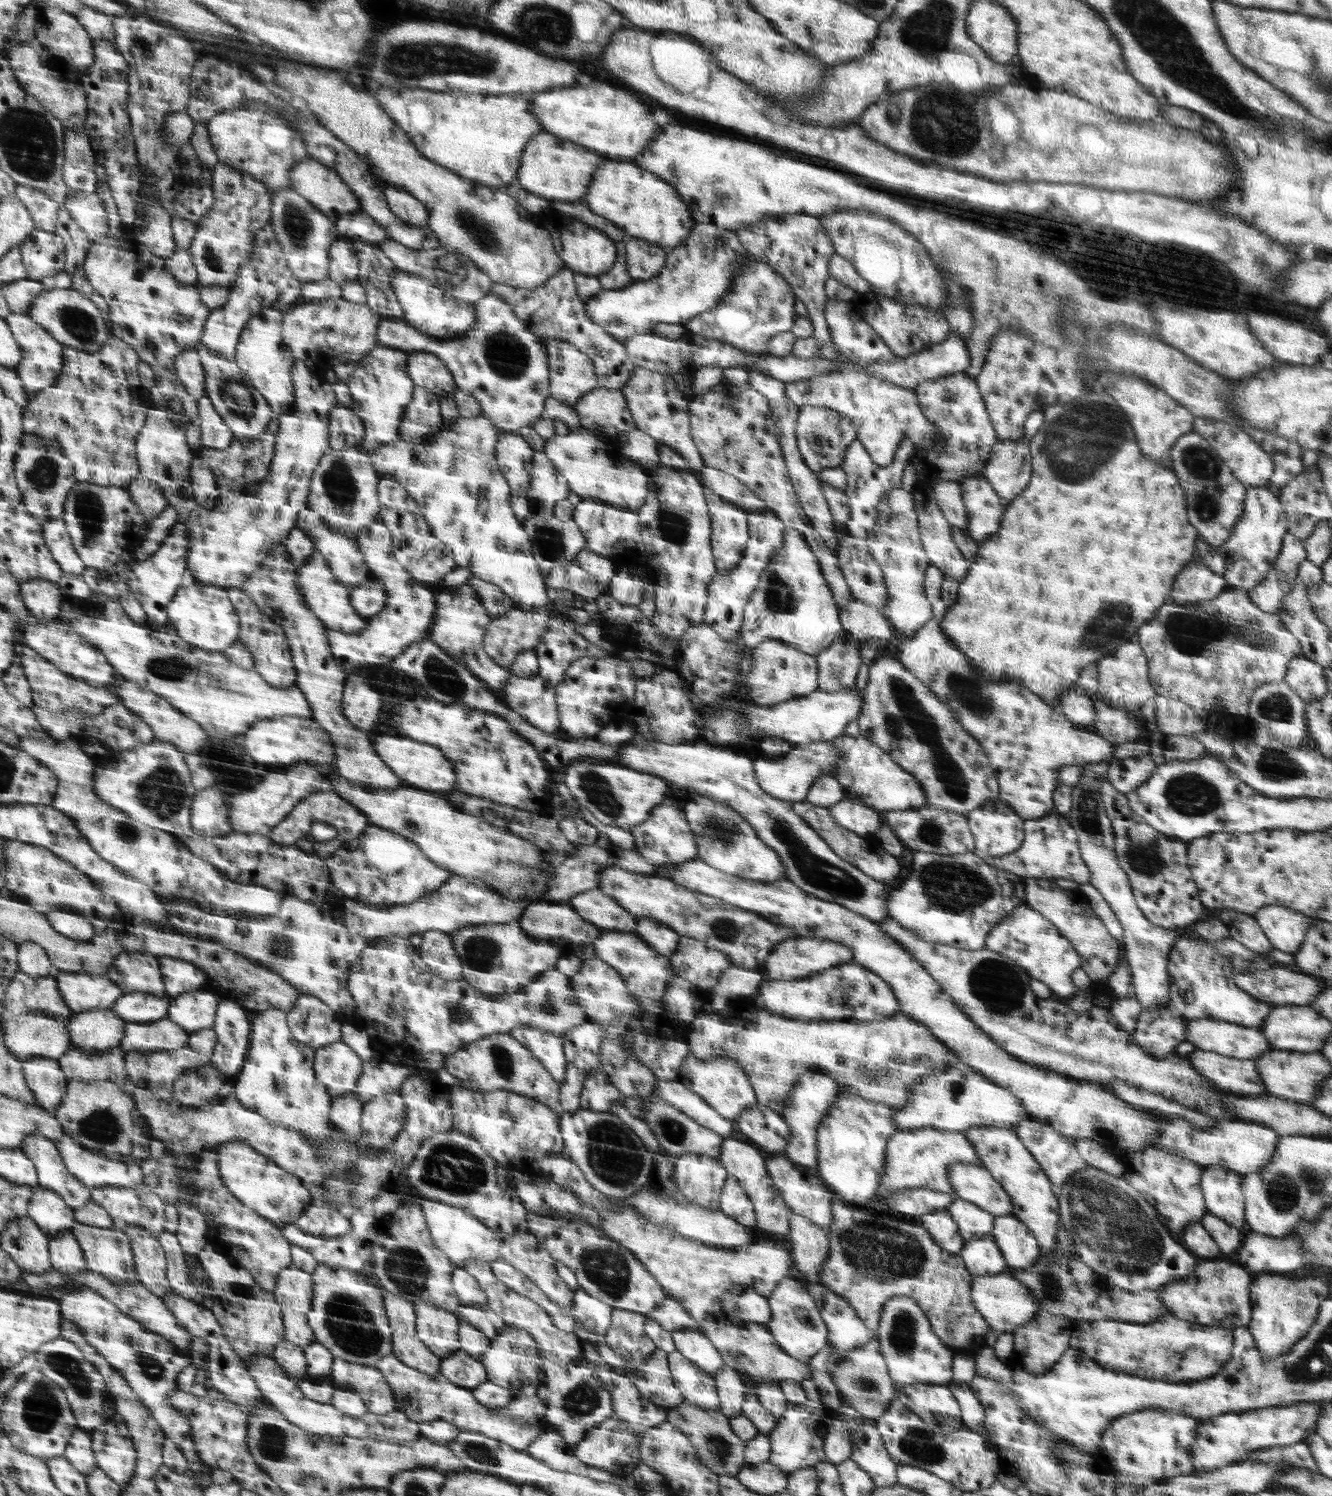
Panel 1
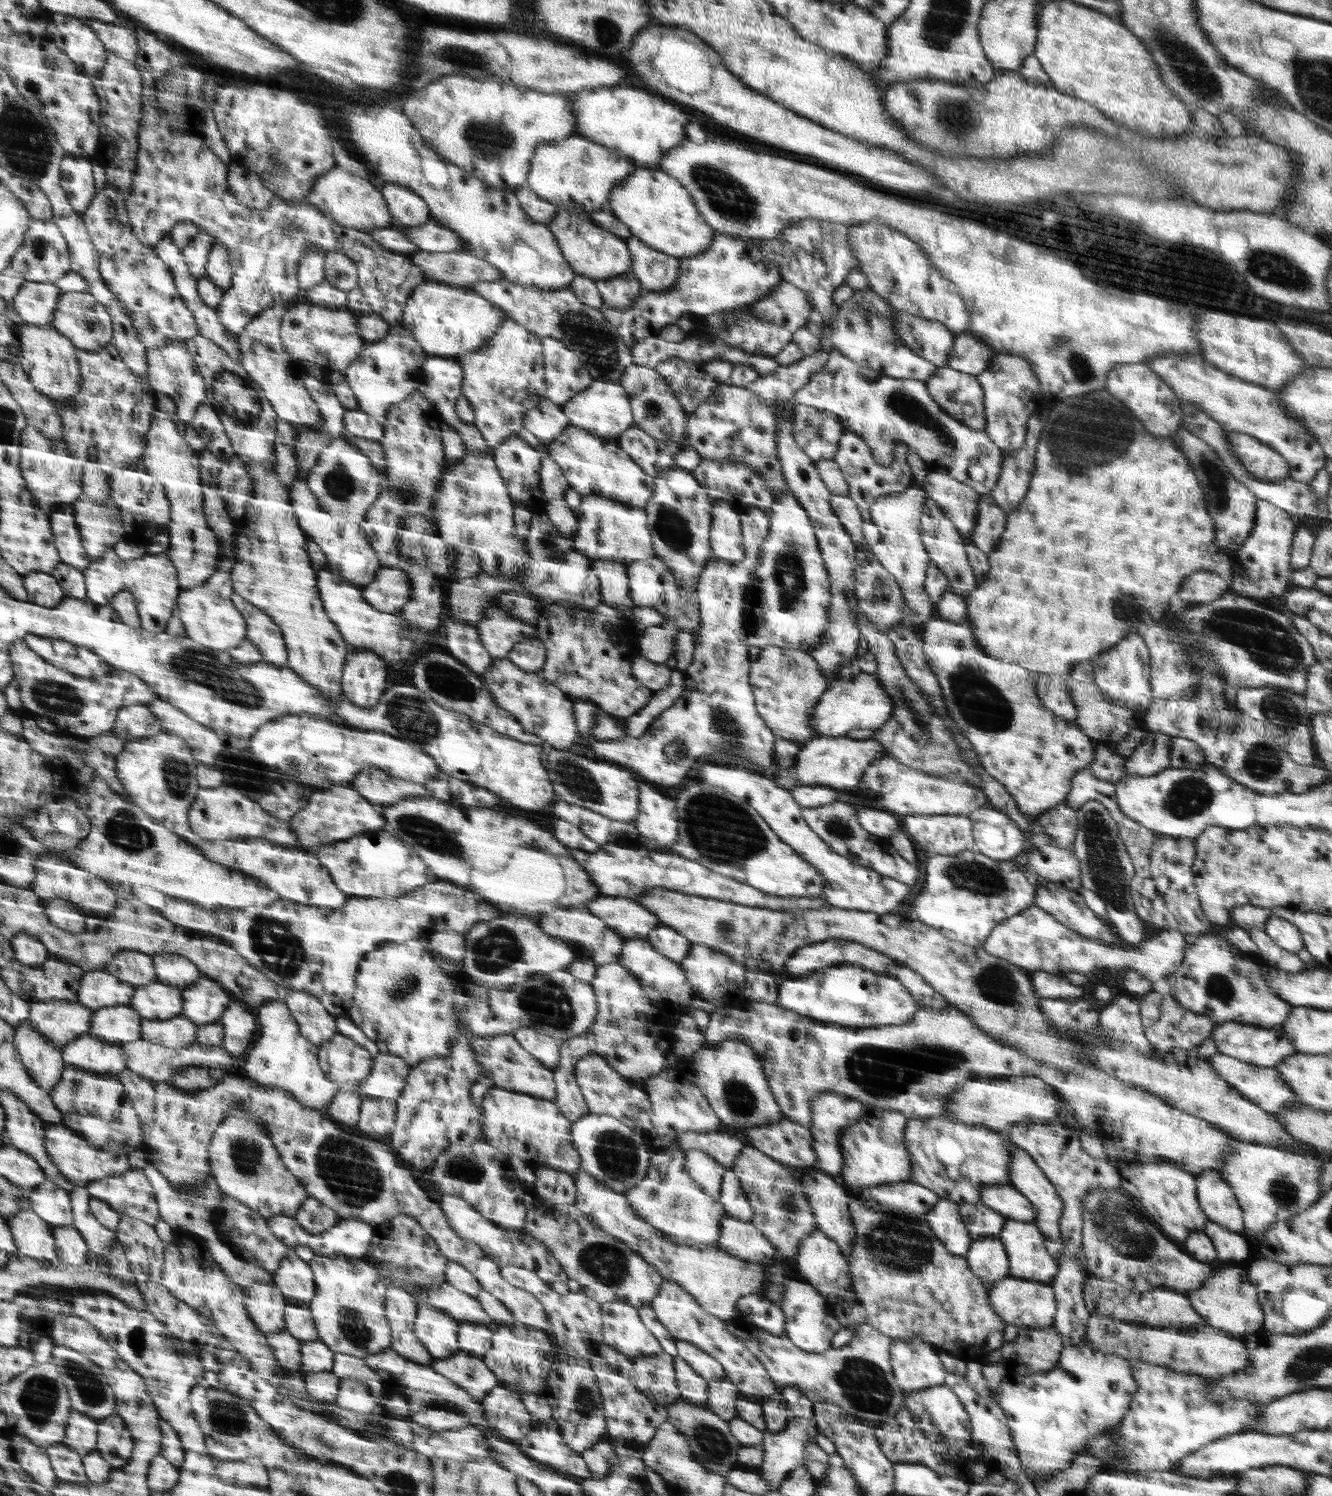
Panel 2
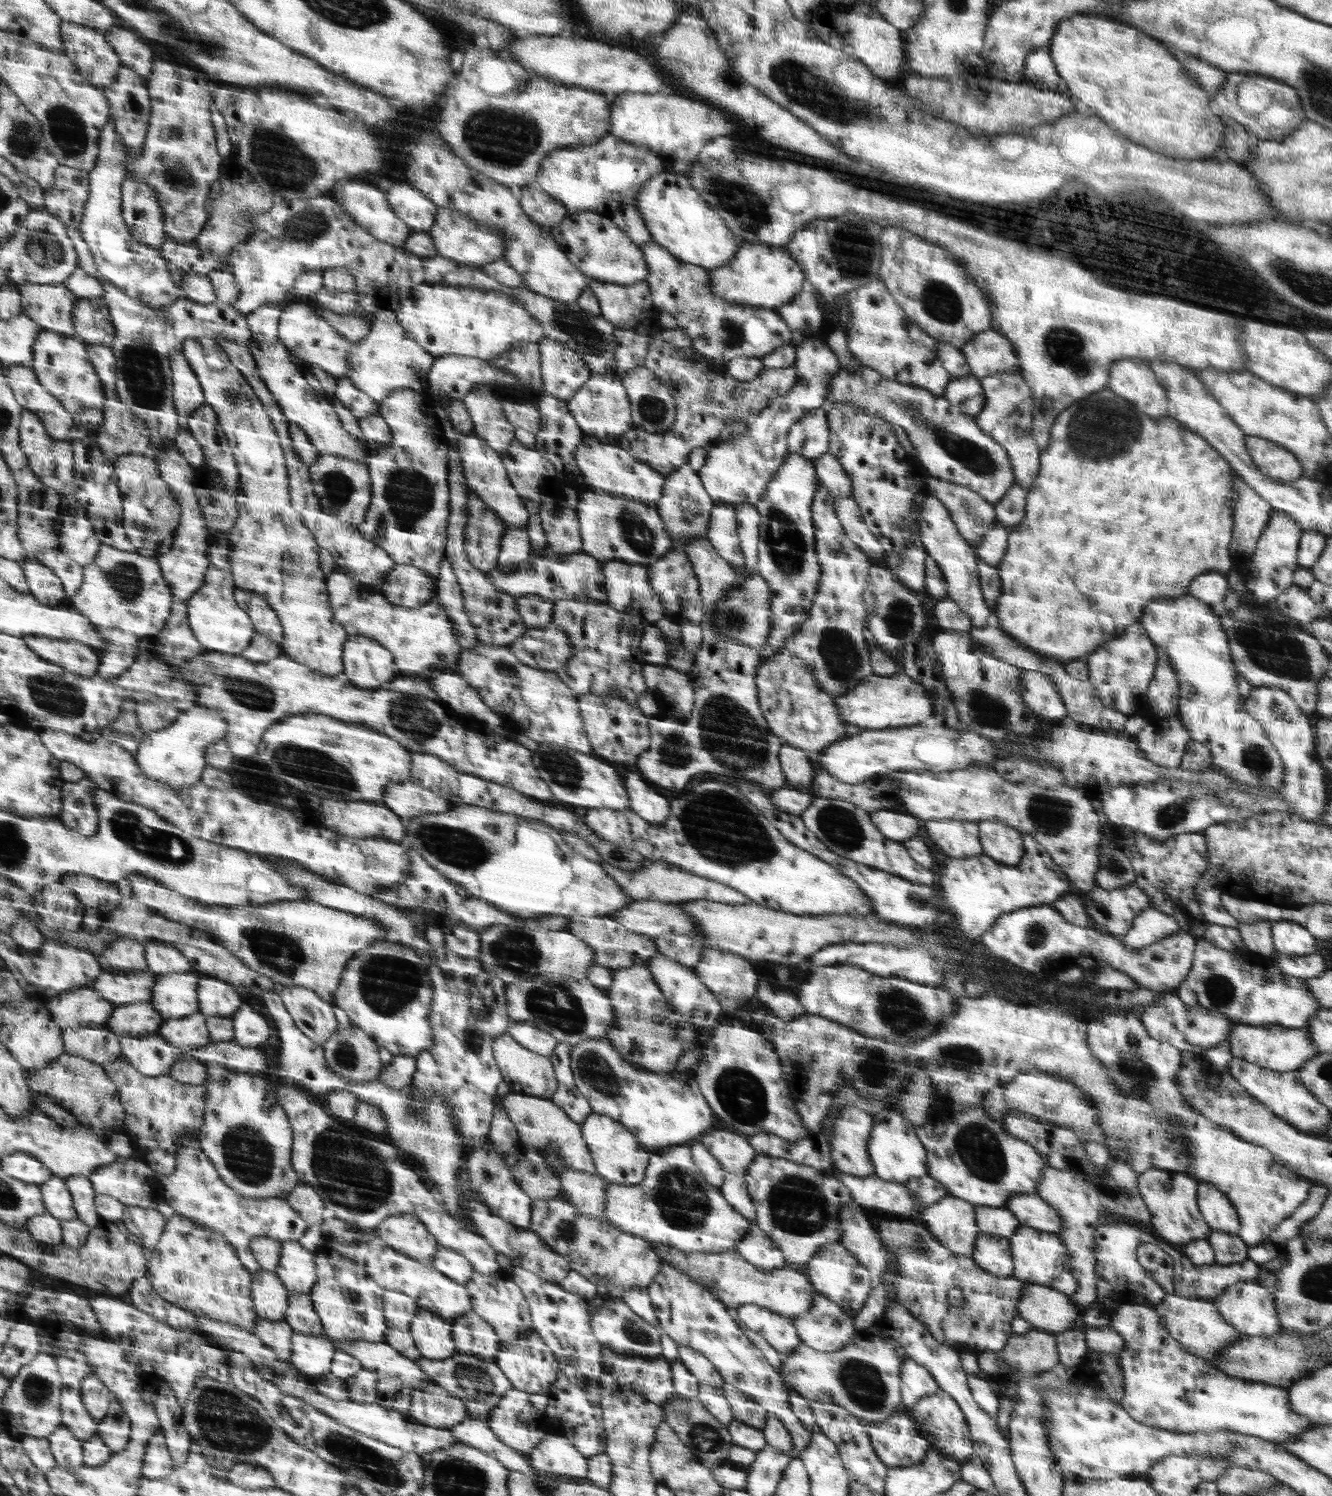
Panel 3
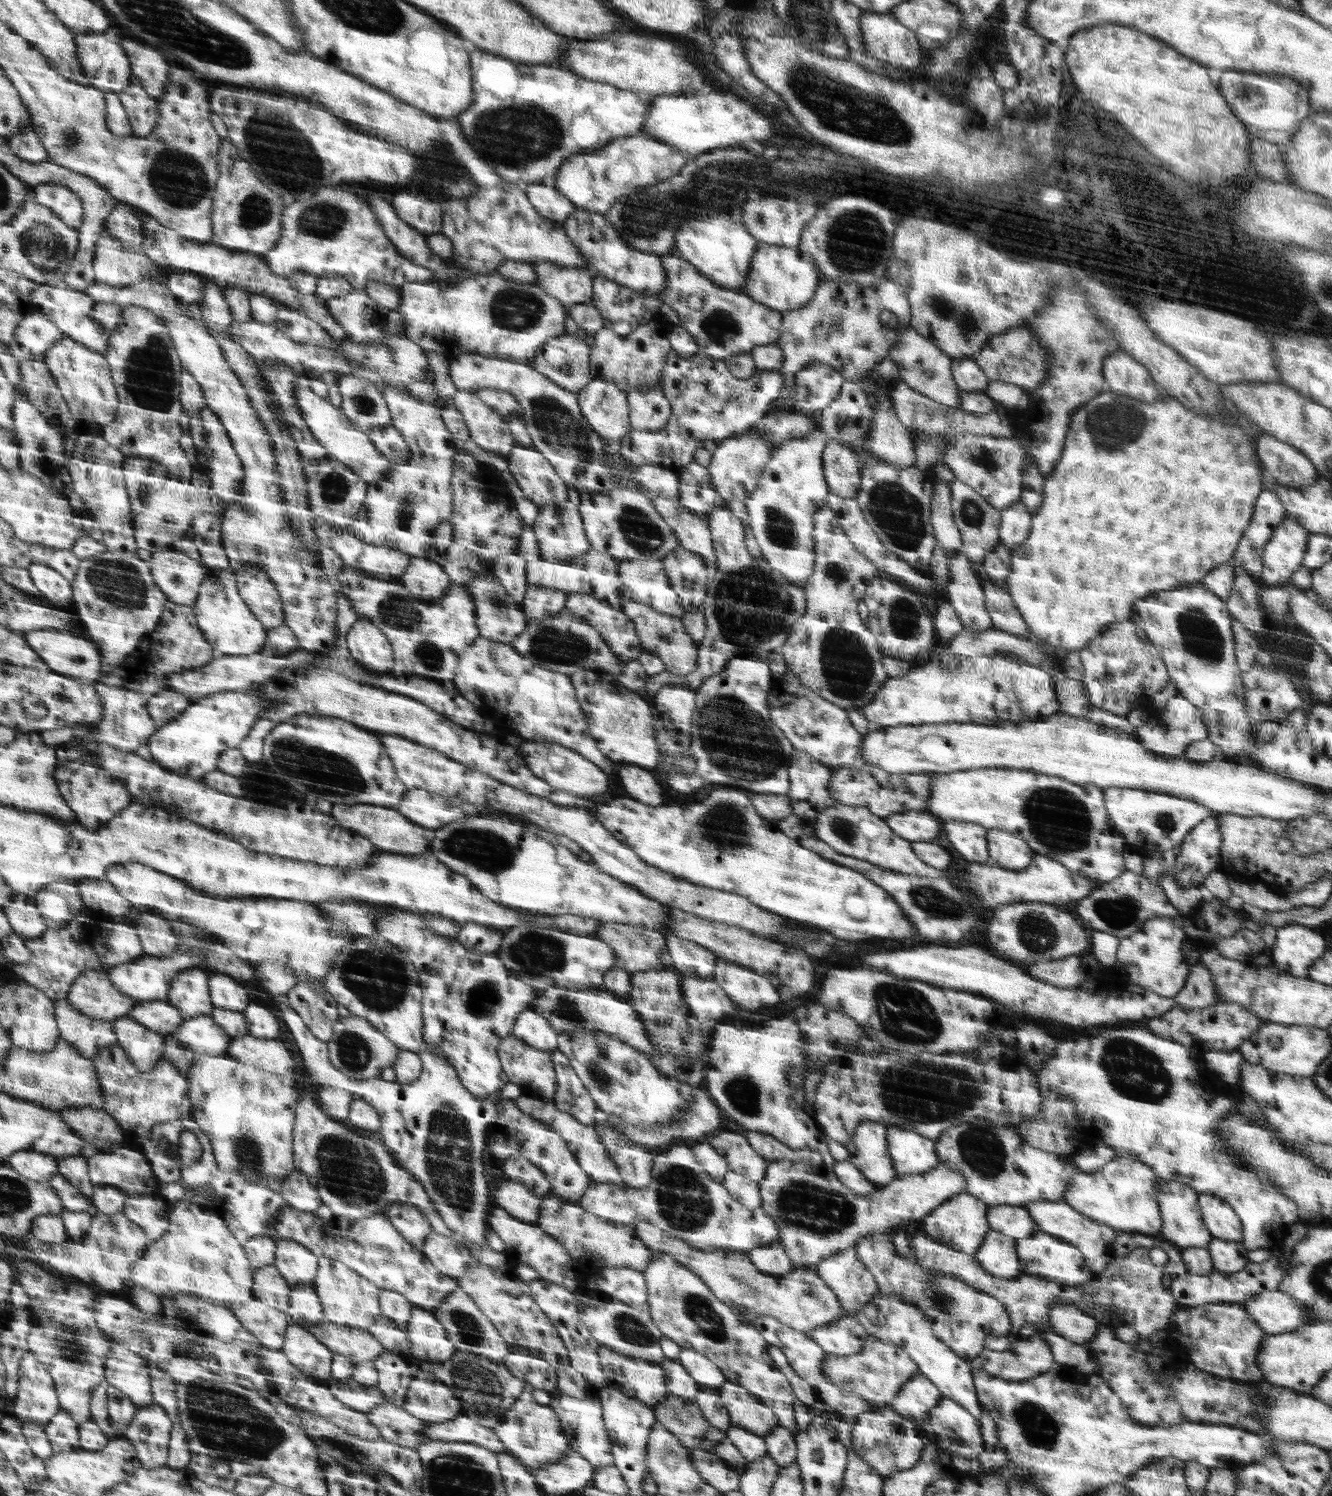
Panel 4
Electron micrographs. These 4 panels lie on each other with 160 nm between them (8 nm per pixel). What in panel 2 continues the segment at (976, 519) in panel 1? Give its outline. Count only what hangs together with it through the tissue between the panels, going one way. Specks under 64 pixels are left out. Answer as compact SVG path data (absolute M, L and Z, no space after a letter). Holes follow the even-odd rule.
M991 495L979 496L978 524L969 540L987 556L996 550L996 544L1007 524L1007 514L994 502Z

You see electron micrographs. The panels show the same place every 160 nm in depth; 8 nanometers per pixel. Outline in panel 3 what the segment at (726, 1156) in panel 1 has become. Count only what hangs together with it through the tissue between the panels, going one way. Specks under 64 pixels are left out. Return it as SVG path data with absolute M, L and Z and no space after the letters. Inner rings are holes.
M758 1155L753 1160L752 1164L750 1164L748 1170L744 1173L744 1177L748 1191L752 1194L754 1202L756 1203L757 1217L754 1220L755 1224L758 1225L764 1232L768 1233L768 1236L773 1239L777 1247L782 1251L782 1254L785 1255L786 1267L795 1266L803 1270L804 1266L808 1265L808 1262L816 1256L818 1249L820 1249L821 1246L827 1245L828 1243L832 1244L839 1242L840 1229L838 1229L838 1210L846 1203L853 1200L848 1187L841 1181L841 1179L838 1180L838 1178L834 1178L834 1176L826 1174L824 1170L816 1170L811 1166L804 1166L802 1164L798 1164L797 1162L792 1162L790 1159L776 1158L766 1155Z

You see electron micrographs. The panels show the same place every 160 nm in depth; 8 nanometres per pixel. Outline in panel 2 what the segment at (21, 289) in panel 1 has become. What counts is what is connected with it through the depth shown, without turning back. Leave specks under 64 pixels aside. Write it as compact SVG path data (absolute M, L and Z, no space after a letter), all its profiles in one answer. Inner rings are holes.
M27 280L11 307L28 323L54 327L53 322L63 294L56 283Z

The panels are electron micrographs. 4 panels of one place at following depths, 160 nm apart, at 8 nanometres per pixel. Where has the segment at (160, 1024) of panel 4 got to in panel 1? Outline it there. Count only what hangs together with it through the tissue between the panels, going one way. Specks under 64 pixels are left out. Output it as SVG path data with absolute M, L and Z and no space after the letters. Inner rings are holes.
M112 1008L75 1014L70 1021L73 1049L99 1054L117 1049L126 1040L128 1021Z

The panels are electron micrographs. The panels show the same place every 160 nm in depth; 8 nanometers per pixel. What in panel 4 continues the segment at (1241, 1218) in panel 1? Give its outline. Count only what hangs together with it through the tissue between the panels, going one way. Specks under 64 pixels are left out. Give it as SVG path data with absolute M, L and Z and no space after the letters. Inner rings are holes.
M1200 1193L1197 1201L1204 1224L1213 1237L1236 1242L1242 1240L1241 1220L1227 1202L1206 1193Z

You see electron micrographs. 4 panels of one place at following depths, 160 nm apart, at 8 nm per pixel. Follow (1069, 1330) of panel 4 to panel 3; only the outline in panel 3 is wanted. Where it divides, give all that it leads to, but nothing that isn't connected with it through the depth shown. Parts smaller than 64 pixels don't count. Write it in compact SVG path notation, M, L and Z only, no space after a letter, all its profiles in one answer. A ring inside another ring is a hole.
M1030 1283L1017 1302L1017 1316L1036 1329L1055 1333L1070 1330L1082 1312L1070 1296L1053 1287Z

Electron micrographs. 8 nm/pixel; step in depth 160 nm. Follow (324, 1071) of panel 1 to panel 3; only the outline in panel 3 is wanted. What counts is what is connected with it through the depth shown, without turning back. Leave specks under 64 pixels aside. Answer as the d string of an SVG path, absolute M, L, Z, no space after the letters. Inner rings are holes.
M350 1026L342 1029L324 1044L325 1061L338 1076L351 1082L366 1082L380 1077L382 1060L378 1044L362 1029Z

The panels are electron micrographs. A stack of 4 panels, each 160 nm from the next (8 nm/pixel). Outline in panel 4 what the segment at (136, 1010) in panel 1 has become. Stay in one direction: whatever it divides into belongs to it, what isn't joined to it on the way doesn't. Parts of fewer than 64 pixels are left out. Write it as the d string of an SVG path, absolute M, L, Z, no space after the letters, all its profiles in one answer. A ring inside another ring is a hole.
M205 968L183 970L173 982L168 1002L180 1008L186 1018L213 1015L216 1005L211 991L212 975Z

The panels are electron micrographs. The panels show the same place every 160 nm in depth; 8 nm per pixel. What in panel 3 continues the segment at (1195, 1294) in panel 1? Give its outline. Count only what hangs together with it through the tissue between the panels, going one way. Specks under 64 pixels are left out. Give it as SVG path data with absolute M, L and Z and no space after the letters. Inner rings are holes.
M1238 1282L1237 1284L1230 1284L1224 1294L1217 1296L1212 1301L1222 1318L1236 1330L1242 1332L1244 1336L1269 1337L1284 1330L1281 1322L1278 1320L1273 1300L1273 1293L1257 1282Z

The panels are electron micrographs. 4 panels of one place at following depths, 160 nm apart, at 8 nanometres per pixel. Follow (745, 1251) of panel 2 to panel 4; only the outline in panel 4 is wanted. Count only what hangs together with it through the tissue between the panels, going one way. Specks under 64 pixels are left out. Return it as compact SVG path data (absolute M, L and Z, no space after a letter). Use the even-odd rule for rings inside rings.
M769 1243L746 1252L763 1273L779 1276L794 1270L790 1257L779 1243Z

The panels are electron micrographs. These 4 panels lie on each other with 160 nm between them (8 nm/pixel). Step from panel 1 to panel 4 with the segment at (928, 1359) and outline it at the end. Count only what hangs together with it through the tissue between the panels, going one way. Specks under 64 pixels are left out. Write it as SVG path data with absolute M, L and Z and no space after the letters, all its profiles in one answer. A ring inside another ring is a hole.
M918 1371L897 1394L892 1408L904 1418L914 1418L914 1422L923 1424L925 1418L929 1417L929 1410L933 1409L943 1397L938 1387Z

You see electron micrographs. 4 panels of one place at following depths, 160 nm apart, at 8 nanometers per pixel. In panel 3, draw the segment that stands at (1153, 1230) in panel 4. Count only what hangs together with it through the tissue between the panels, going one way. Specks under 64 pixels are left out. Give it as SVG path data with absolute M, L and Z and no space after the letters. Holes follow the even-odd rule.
M1113 1159L1107 1164L1107 1174L1096 1182L1087 1182L1070 1171L1048 1167L1037 1184L1036 1194L1061 1215L1063 1225L1056 1235L1066 1247L1067 1266L1078 1279L1079 1290L1071 1298L1080 1308L1087 1309L1094 1305L1098 1294L1096 1260L1093 1254L1093 1236L1098 1224L1106 1218L1116 1218L1131 1224L1151 1224L1150 1211L1137 1187L1138 1175L1139 1173L1132 1170L1126 1162Z

